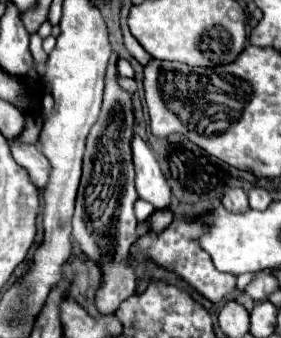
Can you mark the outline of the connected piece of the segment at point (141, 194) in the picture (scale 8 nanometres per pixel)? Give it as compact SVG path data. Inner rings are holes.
M138 134L132 136L132 160L136 170L134 184L138 198L150 202L154 208L166 208L170 204L170 186L160 172L152 150Z

